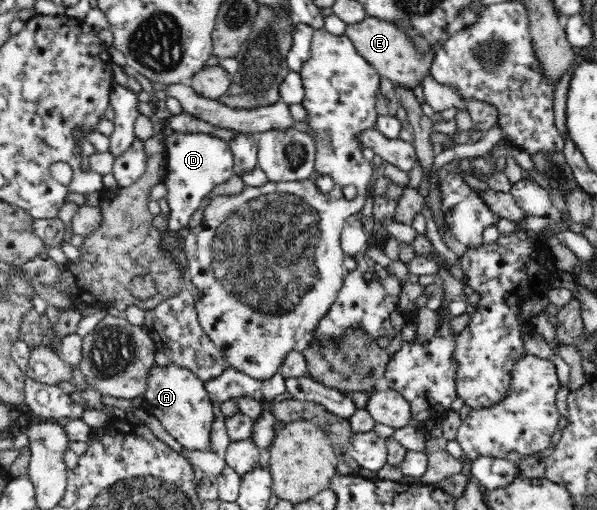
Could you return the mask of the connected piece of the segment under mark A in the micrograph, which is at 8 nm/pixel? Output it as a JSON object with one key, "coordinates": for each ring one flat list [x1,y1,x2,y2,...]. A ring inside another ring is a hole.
{"coordinates":[[169,362,167,366,155,364,147,372,144,400,145,412,161,421,165,430,184,448,209,451,209,436,213,425,213,403,207,399,207,391,201,380,189,369]]}

